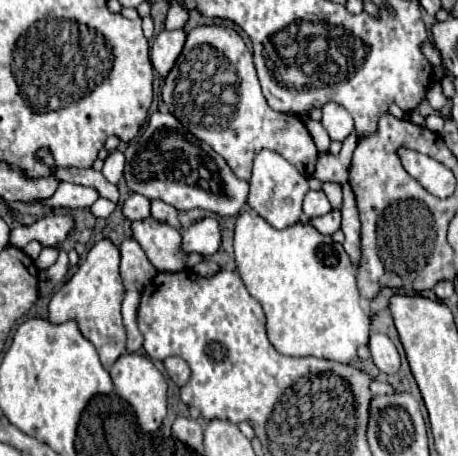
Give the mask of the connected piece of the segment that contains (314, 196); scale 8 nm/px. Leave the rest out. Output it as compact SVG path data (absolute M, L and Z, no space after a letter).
M308 191L306 199L304 199L304 215L306 217L320 217L330 211L332 211L332 207L330 207L324 191Z

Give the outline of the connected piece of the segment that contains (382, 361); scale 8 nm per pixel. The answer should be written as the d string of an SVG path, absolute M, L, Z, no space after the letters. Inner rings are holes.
M372 333L370 335L370 353L376 363L376 367L382 373L396 373L400 369L400 355L396 351L396 345L382 333Z

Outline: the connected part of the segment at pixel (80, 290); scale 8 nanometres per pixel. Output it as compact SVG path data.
M98 241L88 257L78 265L78 271L52 295L48 303L48 321L50 323L66 323L76 321L80 333L96 347L100 361L106 369L114 365L114 361L124 353L126 335L122 327L120 303L124 297L124 285L120 277L120 251L112 241Z

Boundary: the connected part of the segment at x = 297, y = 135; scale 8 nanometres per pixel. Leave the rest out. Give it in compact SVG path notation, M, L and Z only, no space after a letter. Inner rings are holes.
M216 25L192 29L182 55L176 59L172 71L164 79L162 101L192 135L196 135L200 141L206 141L218 155L222 155L240 179L250 177L254 155L262 149L280 153L304 177L314 173L318 151L312 135L300 117L276 113L268 107L260 91L252 53L246 49L242 37L234 29Z

